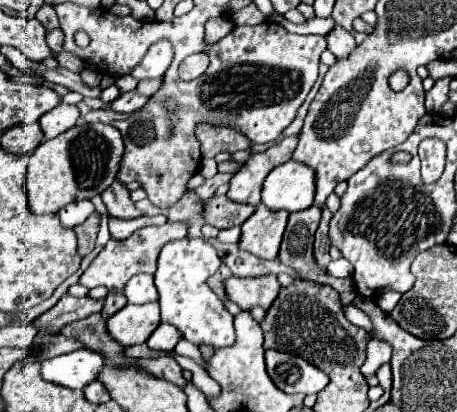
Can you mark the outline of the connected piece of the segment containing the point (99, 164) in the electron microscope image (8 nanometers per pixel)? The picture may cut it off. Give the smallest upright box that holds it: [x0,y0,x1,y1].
[27,124,123,214]

